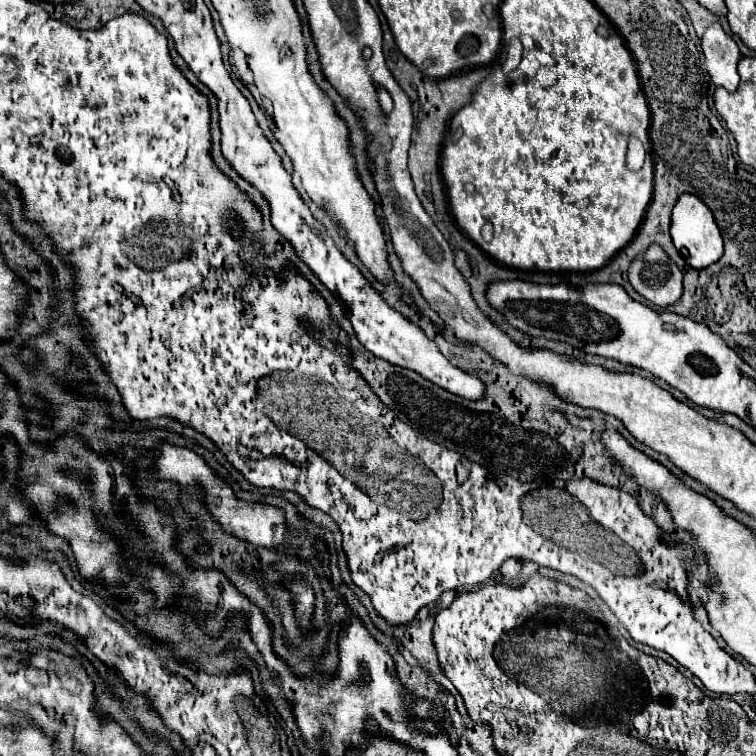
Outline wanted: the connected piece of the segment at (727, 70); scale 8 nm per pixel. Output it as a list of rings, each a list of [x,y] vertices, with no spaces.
[[[712,23],[702,35],[702,53],[706,57],[706,71],[716,87],[736,91],[740,75],[736,65],[740,61],[740,51],[734,39],[724,33],[720,23]]]

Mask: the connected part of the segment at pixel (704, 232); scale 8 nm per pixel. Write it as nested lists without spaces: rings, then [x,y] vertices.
[[[680,195],[674,211],[672,211],[672,221],[670,221],[670,237],[674,241],[674,247],[688,249],[688,265],[694,269],[706,269],[708,265],[716,263],[722,257],[722,235],[718,225],[714,223],[712,211],[694,195]]]

